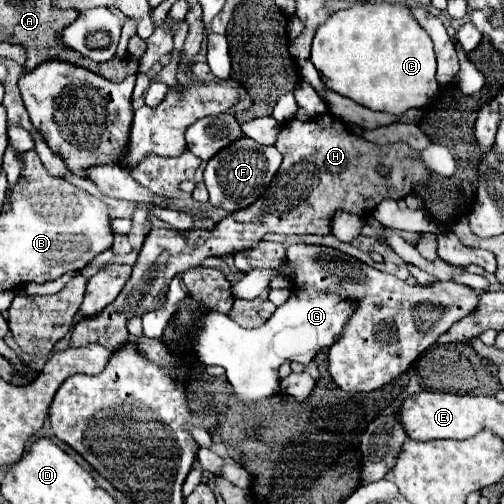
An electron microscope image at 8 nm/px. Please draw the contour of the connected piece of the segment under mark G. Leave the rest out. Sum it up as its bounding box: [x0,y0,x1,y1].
[190,288,356,404]

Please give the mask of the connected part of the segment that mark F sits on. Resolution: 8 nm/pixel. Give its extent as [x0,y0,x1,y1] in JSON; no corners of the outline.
[204,136,282,212]

